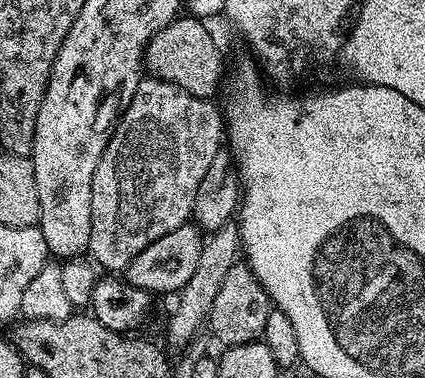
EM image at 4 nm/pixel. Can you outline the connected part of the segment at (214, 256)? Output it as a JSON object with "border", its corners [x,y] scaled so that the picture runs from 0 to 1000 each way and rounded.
{"border":[[[548,590],[515,601],[515,611],[489,619],[475,635],[468,698],[459,704],[449,738],[440,738],[435,757],[414,778],[416,810],[409,812],[407,831],[398,839],[398,862],[388,870],[402,910],[435,913],[471,870],[478,870],[492,847],[496,802],[506,802],[506,780],[515,759],[525,759],[525,738],[534,730],[534,717],[544,717],[544,706],[560,698],[567,661],[562,606]]]}

